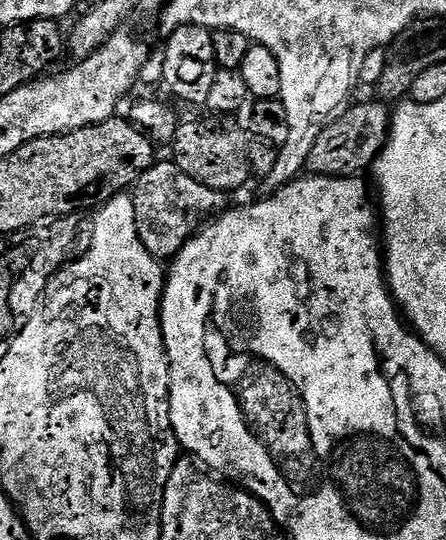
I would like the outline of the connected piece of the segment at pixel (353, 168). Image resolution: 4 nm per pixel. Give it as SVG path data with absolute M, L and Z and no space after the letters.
M360 104L349 107L318 136L306 163L313 175L326 178L351 178L363 175L363 170L371 171L377 158L388 145L391 133L391 113L382 104Z

